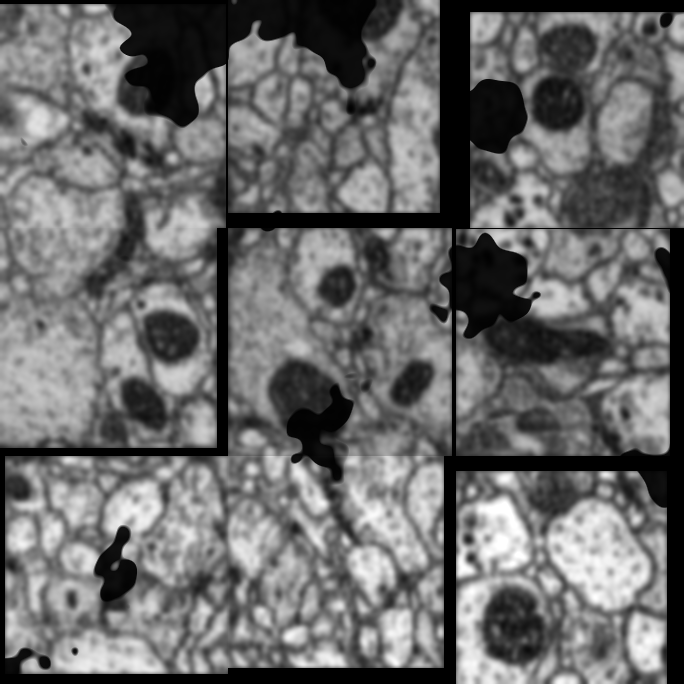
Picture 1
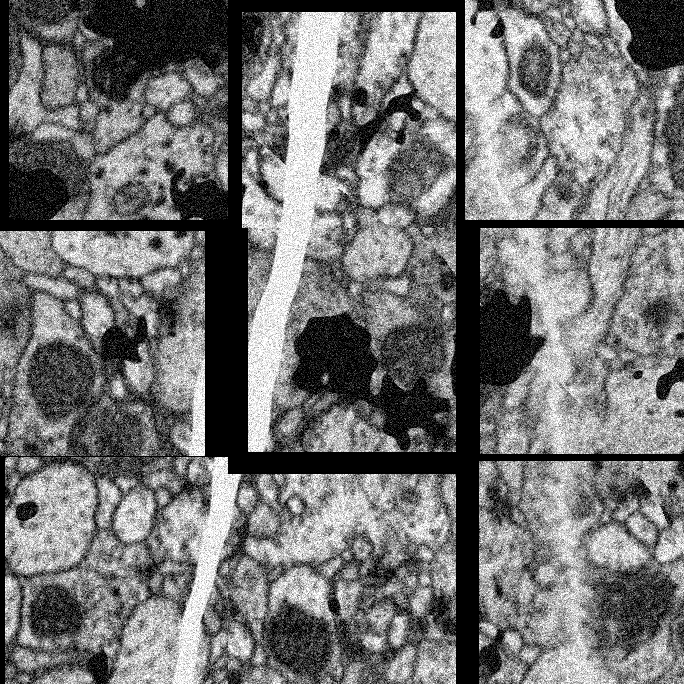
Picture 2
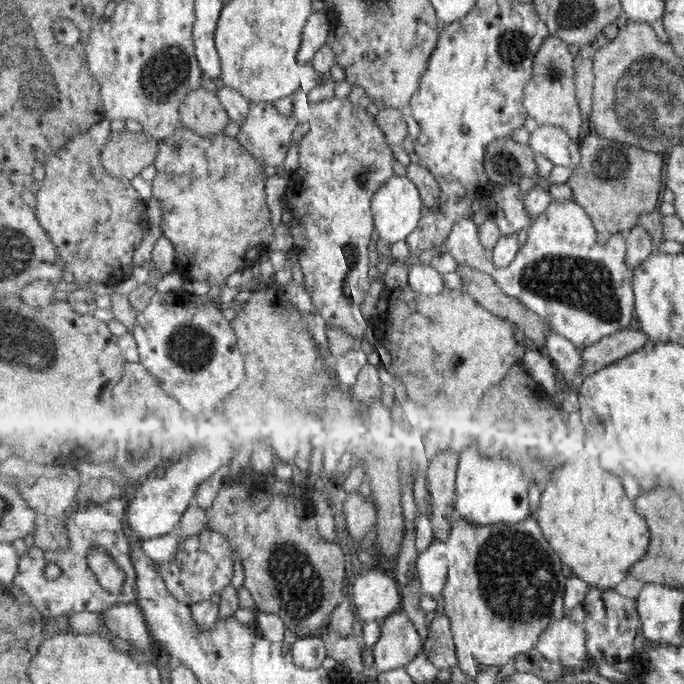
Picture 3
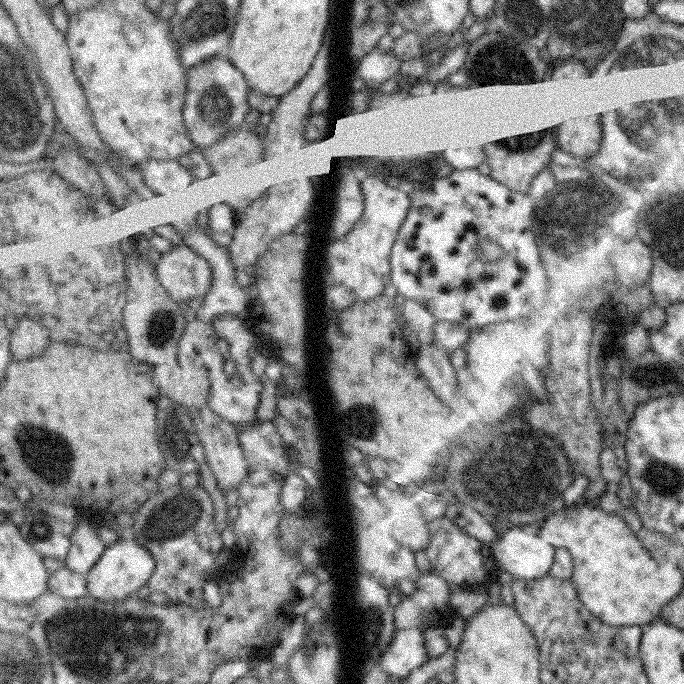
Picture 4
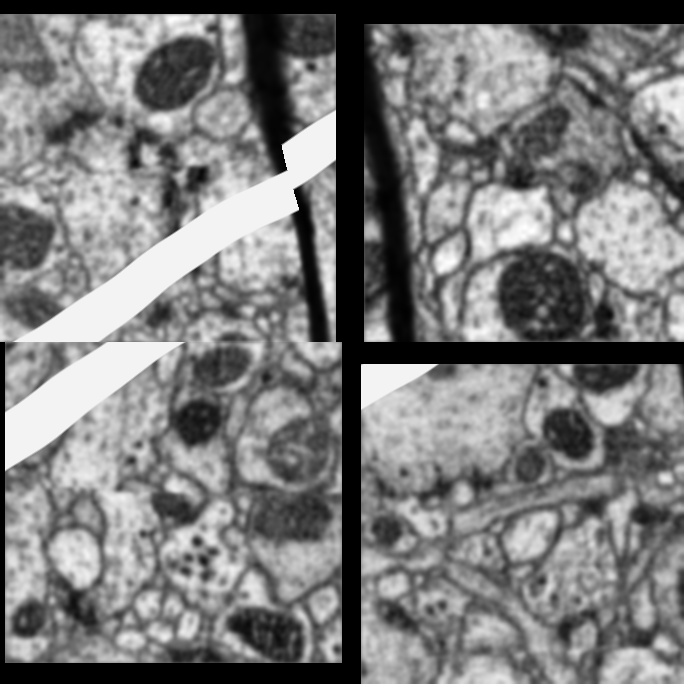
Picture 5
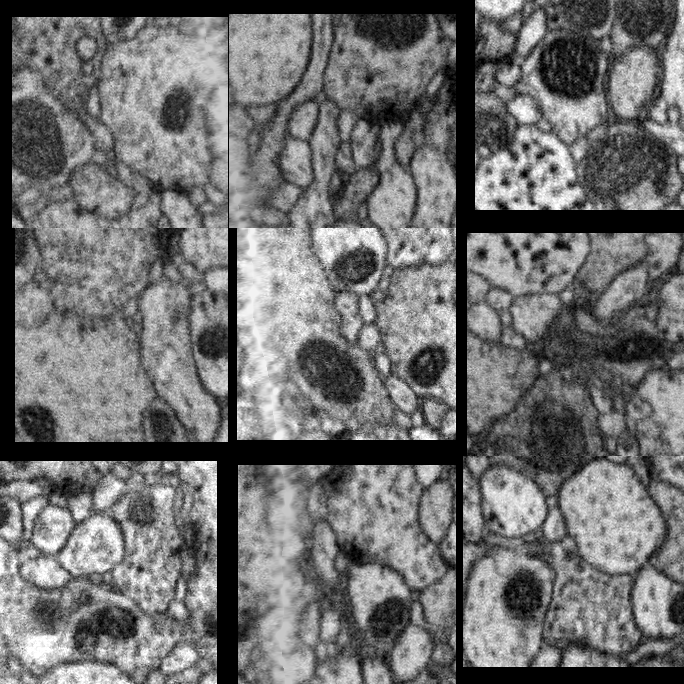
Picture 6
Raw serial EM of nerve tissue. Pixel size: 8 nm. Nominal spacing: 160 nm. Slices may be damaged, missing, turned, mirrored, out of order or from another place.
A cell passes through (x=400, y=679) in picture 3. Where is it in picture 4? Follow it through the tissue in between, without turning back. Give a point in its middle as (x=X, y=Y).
(x=408, y=654)

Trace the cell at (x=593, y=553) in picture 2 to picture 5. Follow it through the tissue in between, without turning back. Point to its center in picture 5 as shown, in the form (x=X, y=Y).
(x=529, y=537)

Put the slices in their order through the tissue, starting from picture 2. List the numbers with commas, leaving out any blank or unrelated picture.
2, 4, 6, 1, 5, 3

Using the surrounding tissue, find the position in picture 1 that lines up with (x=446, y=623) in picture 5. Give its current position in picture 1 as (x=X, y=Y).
(x=64, y=578)

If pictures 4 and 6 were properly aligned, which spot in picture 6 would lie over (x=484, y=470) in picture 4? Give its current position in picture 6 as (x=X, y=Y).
(x=517, y=446)

